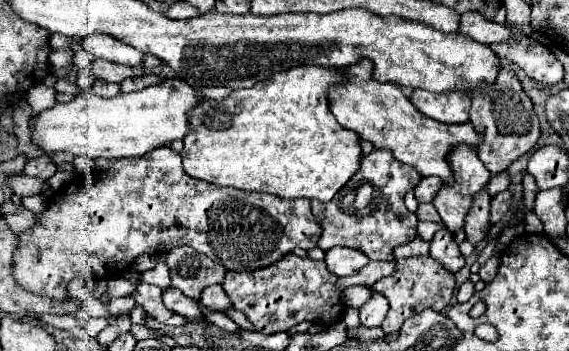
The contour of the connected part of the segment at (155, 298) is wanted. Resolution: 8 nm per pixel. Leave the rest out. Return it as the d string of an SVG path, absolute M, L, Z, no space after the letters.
M141 283L135 291L135 301L137 301L137 305L141 305L147 311L147 315L157 319L159 323L165 323L165 325L171 325L171 327L181 327L181 325L187 323L185 317L165 309L165 305L161 301L161 289L155 287L155 285Z

